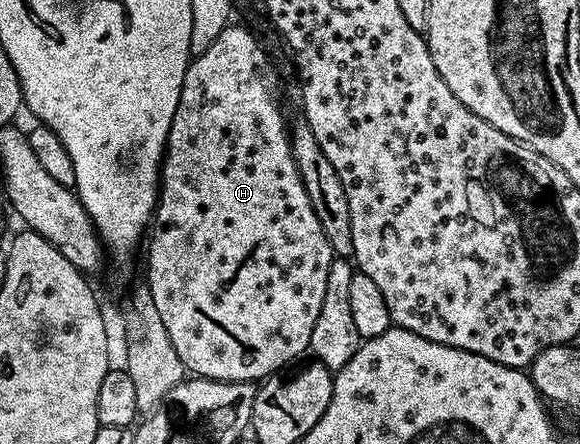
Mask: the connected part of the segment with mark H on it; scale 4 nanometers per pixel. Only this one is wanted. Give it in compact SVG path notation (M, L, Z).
M231 22L231 23L228 23L228 25L227 25L227 27L226 27L226 28L223 28L223 29L222 29L222 30L221 30L221 34L217 34L217 38L216 38L216 39L215 39L215 40L214 40L214 41L213 41L213 42L212 42L212 43L211 43L211 45L210 45L210 46L209 46L209 50L205 50L205 51L204 51L204 52L203 52L203 53L202 53L202 54L200 54L200 55L199 55L199 56L197 56L197 57L194 57L194 59L192 59L192 61L191 61L191 63L190 63L190 64L188 64L188 65L187 65L187 69L186 69L186 70L185 70L185 82L184 82L184 83L183 83L183 85L182 85L182 86L181 86L181 98L180 98L180 99L179 99L179 101L178 101L178 102L177 102L177 110L176 110L176 111L175 111L175 113L174 113L174 114L173 114L173 122L172 122L172 123L171 123L171 125L170 125L170 126L169 126L169 138L168 138L168 139L167 139L167 150L166 150L166 152L164 152L164 154L163 154L163 163L162 163L162 165L161 165L161 171L160 171L160 173L159 173L159 198L158 198L158 200L156 200L156 202L155 202L155 215L154 215L154 216L152 216L152 217L151 217L151 223L150 223L150 225L149 225L149 235L148 235L148 236L147 236L147 237L146 237L146 240L145 240L145 248L146 248L146 244L147 244L147 273L145 273L145 279L146 279L146 282L147 282L147 284L148 284L148 286L149 286L149 288L150 288L150 290L151 290L151 291L152 291L152 294L153 294L153 303L154 303L154 305L156 305L156 306L157 306L157 311L158 311L158 313L159 313L159 314L161 314L161 319L162 319L162 321L163 321L163 322L164 322L164 324L165 324L165 330L167 330L167 331L168 331L168 334L169 334L169 339L170 339L170 341L171 341L171 342L173 342L173 347L174 347L174 349L175 349L175 350L177 350L177 355L178 355L178 357L179 357L179 358L181 358L181 362L183 362L183 363L184 363L184 366L185 366L185 368L186 368L186 371L187 371L187 372L188 372L188 373L190 373L190 375L191 375L191 376L192 376L192 377L195 377L195 378L202 378L202 379L204 379L204 380L249 380L249 381L252 381L252 382L259 382L259 381L262 381L262 380L263 380L263 379L264 379L264 378L267 378L267 377L270 377L270 376L271 376L271 375L272 375L272 374L275 374L275 373L278 373L278 372L275 372L275 371L277 371L277 370L278 370L278 368L283 368L283 367L285 367L285 366L286 366L286 364L287 364L287 363L289 363L289 362L290 362L290 360L295 360L295 359L297 359L297 358L298 358L298 356L299 356L299 355L301 355L301 354L302 354L302 352L304 352L304 353L306 353L306 352L307 352L307 351L308 351L308 349L310 349L310 347L311 347L311 339L312 339L312 338L313 338L313 325L314 325L314 324L316 324L316 323L317 323L317 314L321 314L321 302L325 302L325 282L329 282L329 266L330 266L330 265L331 265L331 262L332 262L332 259L333 259L333 253L332 253L332 251L331 251L331 247L330 247L330 246L329 246L329 238L325 238L325 230L321 230L321 222L317 222L317 214L313 214L313 206L312 206L312 205L311 205L311 203L310 203L310 202L309 202L309 194L305 194L305 186L304 186L304 185L303 185L303 183L302 183L302 182L301 182L301 174L300 174L300 173L299 173L299 171L298 171L298 170L297 170L297 162L296 162L296 161L295 161L295 159L294 159L294 158L293 158L293 154L292 154L292 153L291 153L291 137L290 137L290 135L289 135L289 124L286 124L286 122L285 122L285 121L283 121L283 112L282 112L282 110L281 110L281 109L279 109L279 100L278 100L278 98L277 98L277 97L275 97L275 80L274 80L274 76L275 76L275 72L274 72L274 70L273 70L273 69L271 69L271 60L270 60L270 58L269 58L269 57L267 57L267 52L266 52L266 50L265 50L265 49L263 49L263 44L262 44L262 42L261 42L261 41L259 41L259 40L258 40L258 38L257 38L257 37L255 37L255 36L254 36L254 34L253 34L253 33L251 33L251 32L250 32L250 30L249 30L249 29L247 29L247 28L242 28L242 26L241 26L241 25L239 25L239 24L235 24L235 22Z

